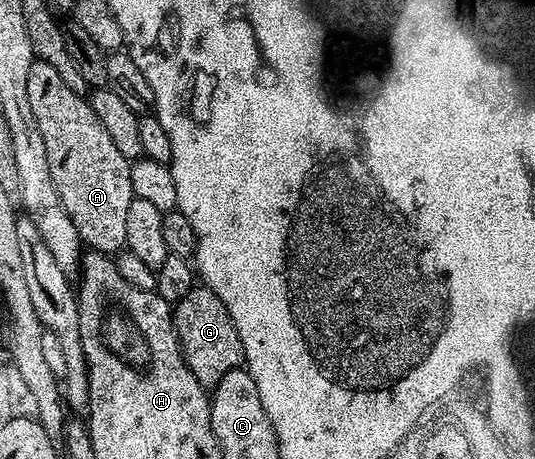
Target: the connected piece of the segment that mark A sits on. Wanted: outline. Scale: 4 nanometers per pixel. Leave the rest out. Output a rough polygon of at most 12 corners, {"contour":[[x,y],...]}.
{"contour":[[52,66],[28,102],[83,244],[117,253],[131,160]]}

